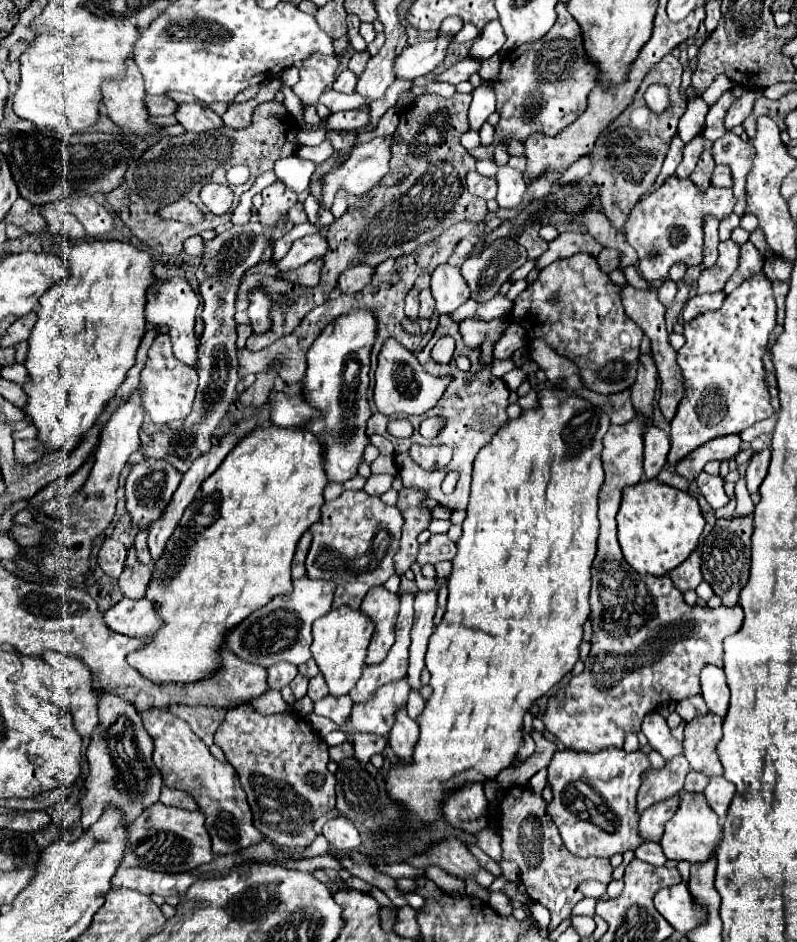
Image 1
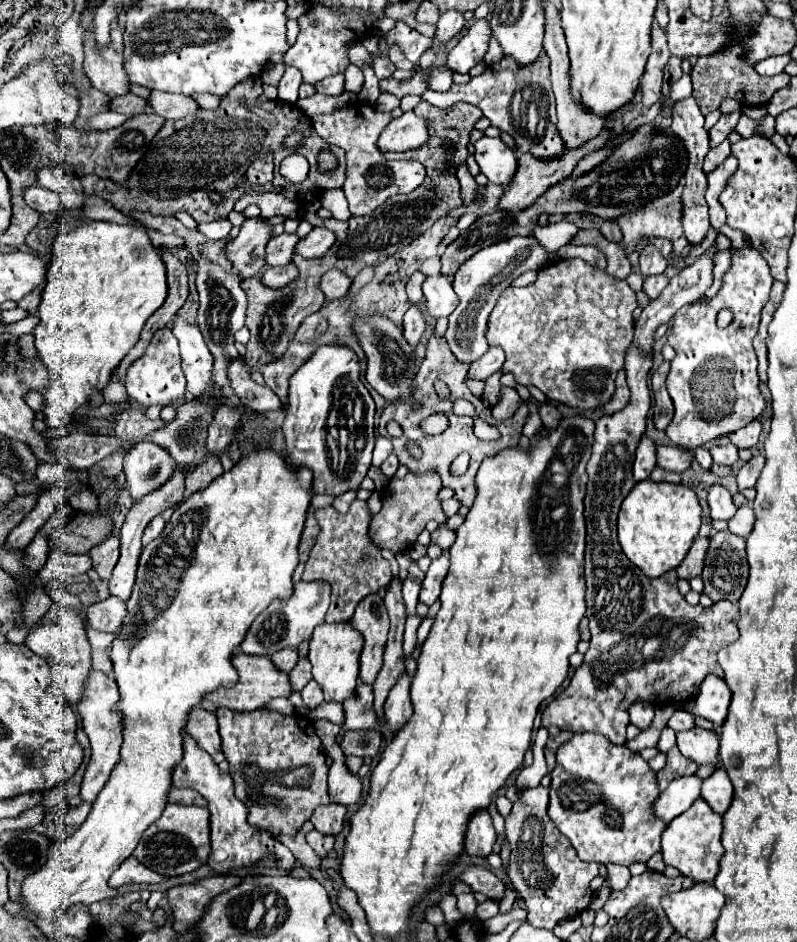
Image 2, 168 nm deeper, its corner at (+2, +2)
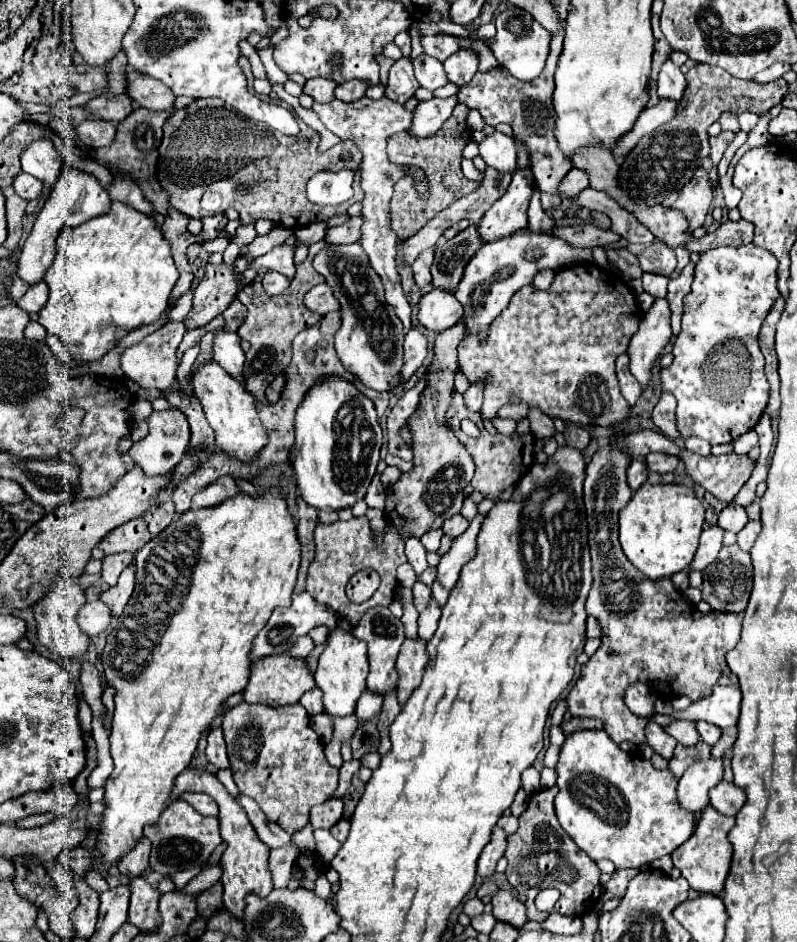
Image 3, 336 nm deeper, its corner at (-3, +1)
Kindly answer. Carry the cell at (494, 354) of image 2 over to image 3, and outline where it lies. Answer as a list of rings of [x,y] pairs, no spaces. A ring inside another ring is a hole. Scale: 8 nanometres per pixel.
[[[482,378],[482,380],[478,380],[476,384],[472,382],[470,388],[464,392],[464,400],[466,400],[466,404],[468,404],[468,408],[470,408],[472,412],[478,412],[480,406],[482,406],[484,388],[486,388],[486,386],[484,386],[484,378]]]

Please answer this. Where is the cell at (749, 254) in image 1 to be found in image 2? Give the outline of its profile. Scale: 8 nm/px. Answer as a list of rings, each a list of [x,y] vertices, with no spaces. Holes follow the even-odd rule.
[[[721,251],[717,253],[717,257],[713,257],[713,285],[707,289],[705,297],[709,299],[713,298],[713,295],[717,295],[719,287],[721,287],[721,279],[723,279],[723,273],[729,269],[731,265],[731,251]]]

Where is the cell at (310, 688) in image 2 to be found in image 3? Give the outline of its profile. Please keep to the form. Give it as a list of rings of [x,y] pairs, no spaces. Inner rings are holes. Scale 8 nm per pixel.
[[[312,688],[308,690],[302,698],[300,698],[300,704],[308,710],[310,716],[314,714],[320,714],[324,708],[322,708],[322,690],[320,688]]]

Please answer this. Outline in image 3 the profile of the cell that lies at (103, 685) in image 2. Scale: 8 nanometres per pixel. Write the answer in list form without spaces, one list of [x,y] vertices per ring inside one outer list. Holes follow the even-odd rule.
[[[82,662],[80,672],[80,684],[82,684],[82,698],[92,708],[92,714],[106,722],[106,706],[102,702],[102,684],[100,684],[100,672],[92,662]]]

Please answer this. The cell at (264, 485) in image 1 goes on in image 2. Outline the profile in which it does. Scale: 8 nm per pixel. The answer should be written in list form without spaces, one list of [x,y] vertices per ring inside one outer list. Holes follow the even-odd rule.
[[[259,449],[249,453],[247,457],[243,457],[229,473],[223,473],[221,477],[217,477],[207,489],[191,495],[189,499],[185,499],[171,515],[171,519],[167,521],[161,537],[157,537],[155,541],[151,541],[149,545],[143,547],[141,557],[139,557],[139,571],[137,571],[137,579],[133,585],[133,593],[131,599],[127,601],[127,617],[125,623],[121,625],[121,629],[117,631],[117,637],[113,639],[111,647],[109,647],[109,659],[113,661],[113,673],[115,673],[115,681],[121,693],[119,703],[115,705],[115,713],[121,717],[123,723],[123,745],[121,745],[121,761],[117,763],[117,767],[113,769],[107,785],[101,789],[101,793],[97,795],[97,799],[93,801],[93,807],[87,815],[87,821],[63,843],[53,843],[49,849],[49,857],[47,863],[33,875],[29,875],[23,881],[23,901],[21,905],[29,911],[33,911],[37,917],[43,919],[53,919],[55,909],[67,909],[71,905],[83,905],[85,909],[89,909],[91,903],[101,901],[109,895],[115,895],[115,889],[111,889],[107,885],[107,879],[111,877],[111,873],[133,853],[133,849],[137,847],[137,841],[141,839],[143,831],[155,823],[165,805],[167,805],[167,793],[171,789],[171,773],[173,769],[179,765],[181,757],[183,757],[183,731],[189,719],[189,713],[193,711],[193,707],[197,707],[203,697],[211,691],[215,691],[217,687],[233,687],[237,683],[237,671],[231,663],[233,657],[233,649],[237,645],[241,645],[241,641],[245,639],[245,633],[249,631],[249,625],[255,621],[255,617],[267,609],[267,605],[273,599],[287,599],[293,593],[293,583],[291,583],[291,575],[299,563],[299,555],[297,555],[297,545],[299,545],[299,537],[303,531],[303,523],[305,523],[305,513],[309,509],[311,503],[311,473],[309,469],[301,467],[301,469],[291,469],[291,465],[287,465],[283,461],[281,455],[277,455],[271,449]]]

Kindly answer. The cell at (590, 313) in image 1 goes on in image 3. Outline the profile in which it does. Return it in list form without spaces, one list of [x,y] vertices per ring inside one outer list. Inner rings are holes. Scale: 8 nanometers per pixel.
[[[580,264],[558,270],[548,290],[536,290],[532,284],[522,286],[508,308],[492,322],[488,340],[478,344],[478,338],[466,336],[458,346],[460,370],[470,382],[486,374],[492,376],[484,390],[482,416],[492,420],[500,406],[508,402],[510,392],[516,392],[522,402],[538,406],[546,416],[560,418],[570,424],[600,424],[612,426],[630,414],[630,406],[620,394],[614,362],[626,352],[630,338],[638,332],[640,312],[632,288],[616,274],[606,272],[594,264]]]

